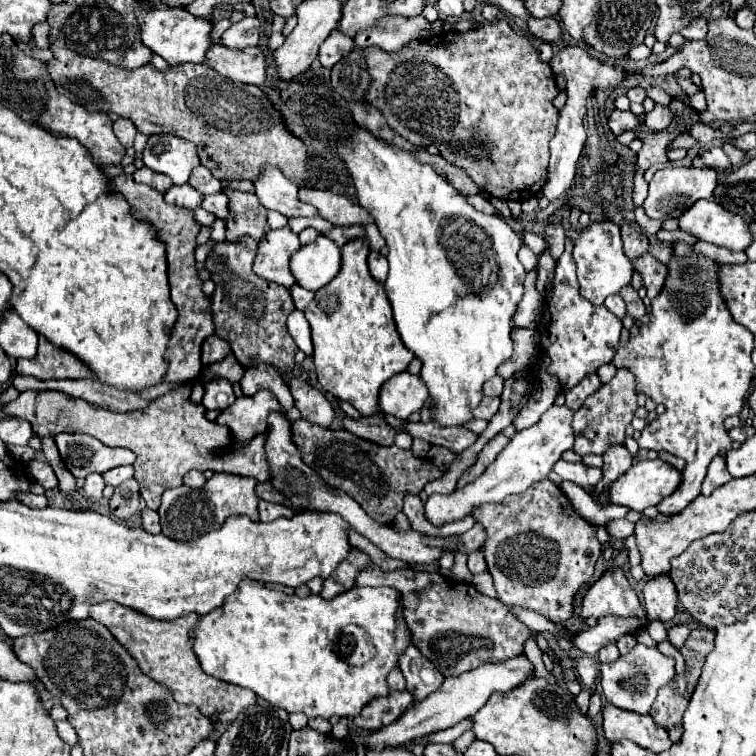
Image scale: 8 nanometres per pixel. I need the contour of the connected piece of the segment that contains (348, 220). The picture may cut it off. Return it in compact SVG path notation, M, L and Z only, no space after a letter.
M302 187L298 191L298 197L304 203L310 203L318 209L318 215L326 221L330 221L336 227L346 225L366 225L372 223L368 211L364 211L360 205L348 201L342 195L336 195L332 191L320 191L320 189L306 189Z

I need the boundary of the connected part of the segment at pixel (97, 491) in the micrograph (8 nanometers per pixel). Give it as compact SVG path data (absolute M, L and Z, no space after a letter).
M90 473L88 477L86 477L86 483L84 483L84 495L88 497L88 499L92 499L92 501L96 501L96 499L100 499L102 497L102 489L104 489L104 479L102 479L102 475L100 473Z

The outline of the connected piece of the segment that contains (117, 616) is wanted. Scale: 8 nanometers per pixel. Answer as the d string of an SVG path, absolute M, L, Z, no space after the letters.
M104 601L90 607L90 619L104 625L116 637L116 641L136 659L140 671L156 683L164 685L172 693L176 703L194 703L200 713L214 723L232 723L232 719L236 719L236 715L244 707L256 703L256 695L252 695L252 691L216 681L200 671L200 665L192 655L192 641L188 639L188 631L192 631L192 627L200 619L198 615L182 615L174 621L158 621L148 615L140 615L138 611L130 611L116 601Z

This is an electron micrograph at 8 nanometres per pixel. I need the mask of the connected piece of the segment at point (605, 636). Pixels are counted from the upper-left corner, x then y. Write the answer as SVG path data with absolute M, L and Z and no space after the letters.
M600 619L596 627L588 627L582 629L580 635L572 637L572 649L582 651L584 655L596 655L600 651L600 647L608 645L608 643L616 643L624 633L630 633L638 627L636 619Z

